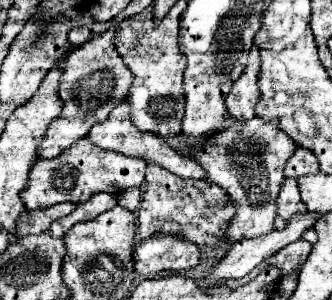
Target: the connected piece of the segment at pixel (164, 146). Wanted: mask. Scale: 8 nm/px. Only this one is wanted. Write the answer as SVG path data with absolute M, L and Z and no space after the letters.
M122 100L122 104L116 106L116 108L110 112L110 116L108 116L108 120L104 120L104 124L96 124L96 126L92 128L92 132L88 134L88 138L90 138L96 146L100 146L100 148L104 148L104 150L120 152L120 154L124 154L124 156L142 158L142 160L146 160L146 162L156 162L156 164L164 166L166 170L170 170L172 174L178 174L178 176L182 176L182 178L206 180L204 168L202 168L196 160L190 160L190 158L180 156L180 154L178 154L172 146L168 146L168 142L162 140L160 136L156 136L156 134L152 134L152 132L142 132L142 130L138 130L138 128L132 124L132 120L130 120L130 108L128 108L128 102L126 102L126 100Z

